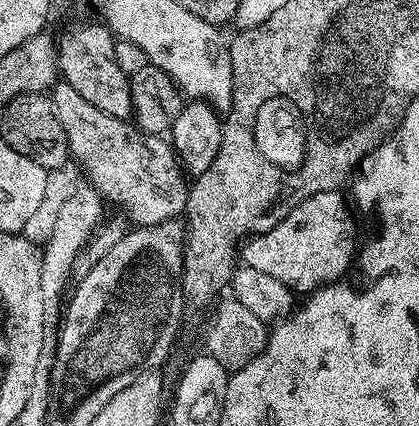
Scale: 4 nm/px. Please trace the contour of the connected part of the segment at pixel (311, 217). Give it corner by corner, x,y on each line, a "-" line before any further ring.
326,191
301,201
280,223
273,225
273,229
269,229
260,235
252,235
242,244
242,262
259,272
277,277
278,281
284,282
295,293
300,293
300,291
310,293
317,290
318,287
323,287
326,283
340,282
346,276
343,274
346,273
347,266
350,263
352,266
357,255
355,223
351,220
353,211
348,200
346,198
343,200
341,196
342,194
339,191

